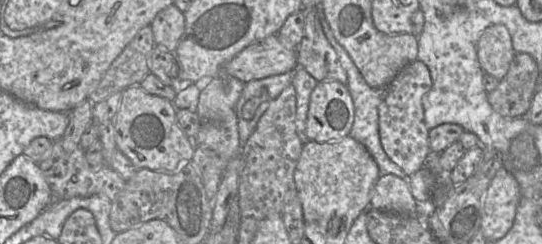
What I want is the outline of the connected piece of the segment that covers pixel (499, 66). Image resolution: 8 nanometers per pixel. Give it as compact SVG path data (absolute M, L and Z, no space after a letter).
M503 24L488 26L480 36L476 49L484 73L499 80L507 74L516 54L509 31Z

